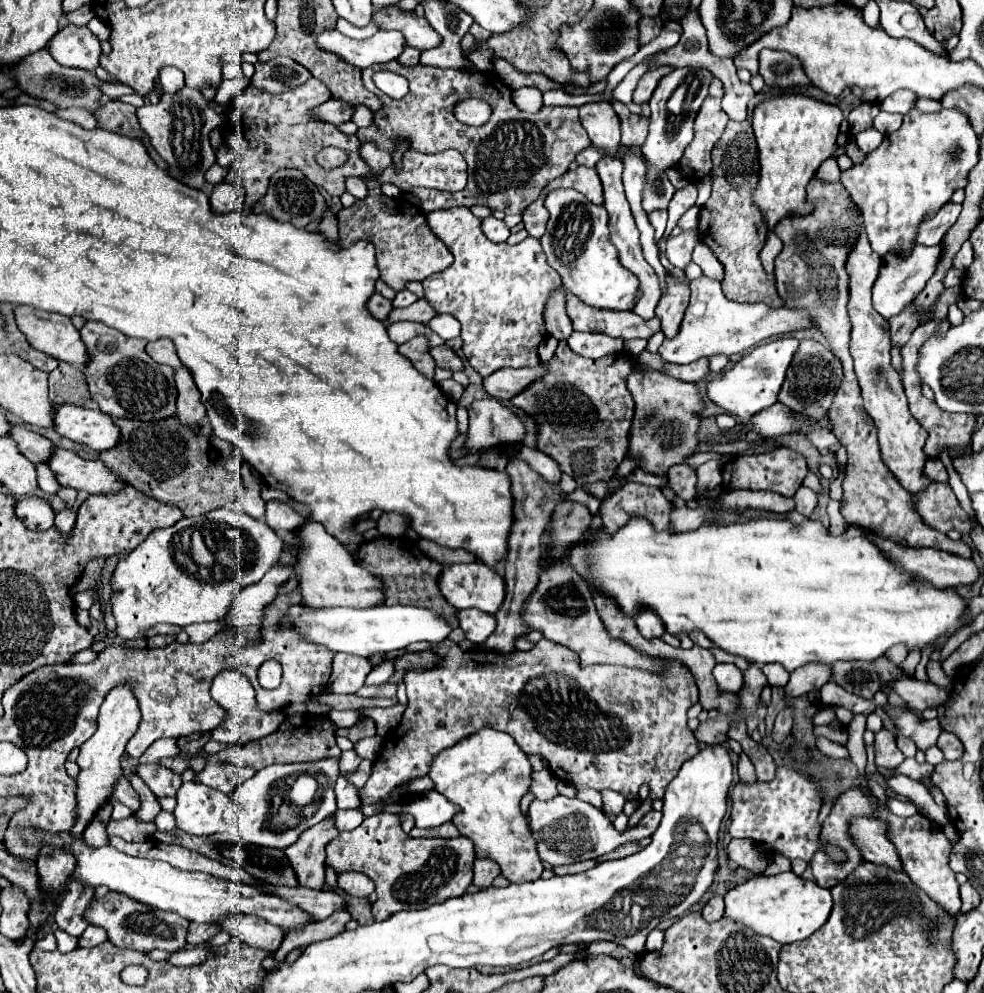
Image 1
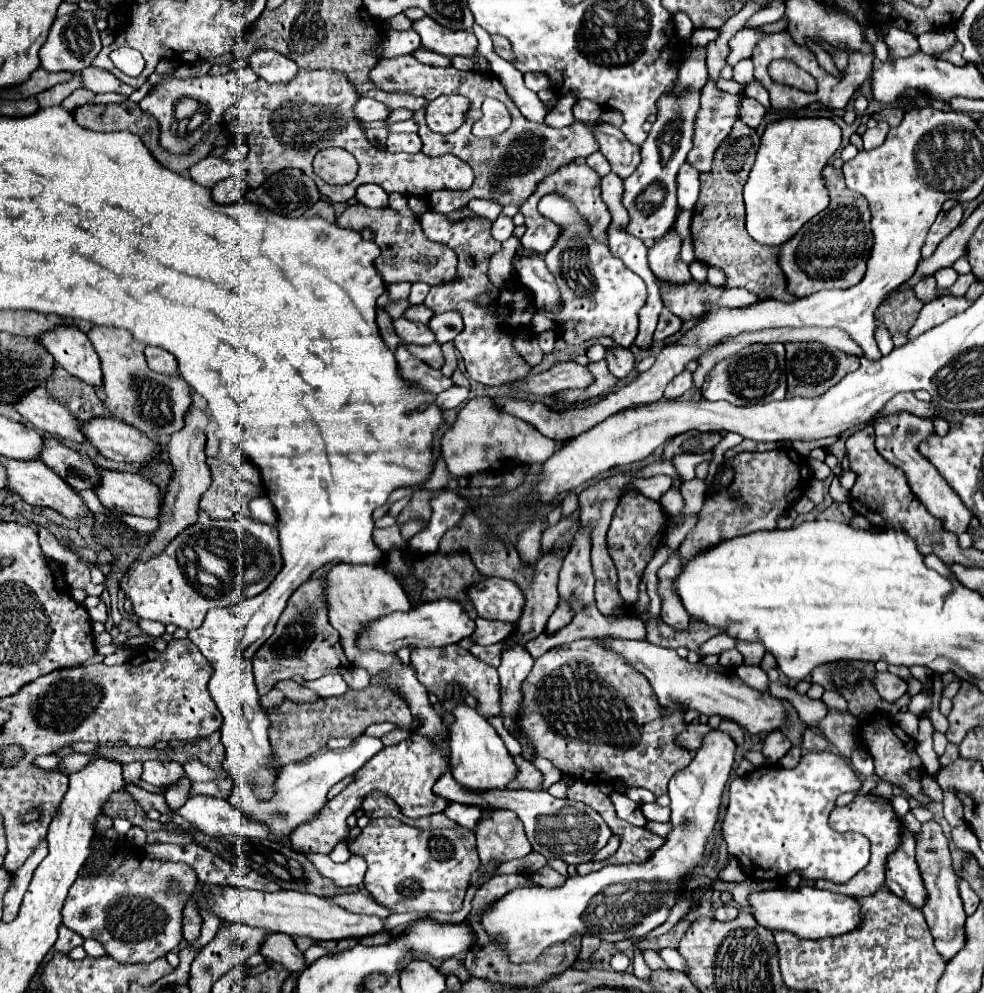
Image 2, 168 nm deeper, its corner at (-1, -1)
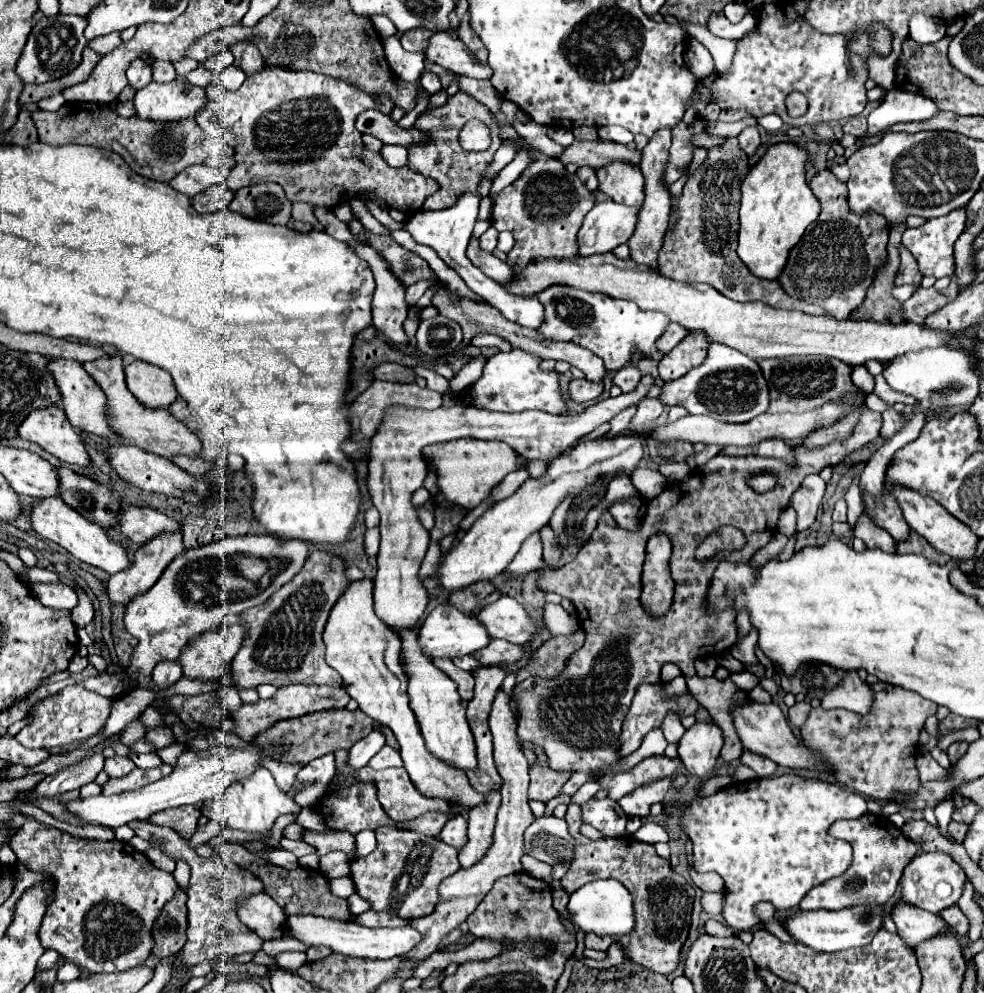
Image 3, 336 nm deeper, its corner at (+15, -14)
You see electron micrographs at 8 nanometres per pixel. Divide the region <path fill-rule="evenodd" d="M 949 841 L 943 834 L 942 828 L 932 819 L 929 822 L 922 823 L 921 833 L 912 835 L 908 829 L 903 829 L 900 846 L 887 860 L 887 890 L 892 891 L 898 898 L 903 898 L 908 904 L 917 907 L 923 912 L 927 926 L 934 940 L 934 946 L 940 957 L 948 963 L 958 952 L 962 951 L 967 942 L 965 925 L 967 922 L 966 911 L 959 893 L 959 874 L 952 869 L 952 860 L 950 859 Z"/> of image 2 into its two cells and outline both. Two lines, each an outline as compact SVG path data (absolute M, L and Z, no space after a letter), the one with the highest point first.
M932 819L922 823L921 833L915 835L916 860L928 897L921 910L934 940L934 946L940 957L948 963L958 952L962 951L967 942L965 925L966 911L959 893L959 874L952 869L949 841L943 834L942 828Z
M903 829L900 846L887 860L887 890L908 904L922 910L927 902L927 891L916 860L916 839L908 829Z

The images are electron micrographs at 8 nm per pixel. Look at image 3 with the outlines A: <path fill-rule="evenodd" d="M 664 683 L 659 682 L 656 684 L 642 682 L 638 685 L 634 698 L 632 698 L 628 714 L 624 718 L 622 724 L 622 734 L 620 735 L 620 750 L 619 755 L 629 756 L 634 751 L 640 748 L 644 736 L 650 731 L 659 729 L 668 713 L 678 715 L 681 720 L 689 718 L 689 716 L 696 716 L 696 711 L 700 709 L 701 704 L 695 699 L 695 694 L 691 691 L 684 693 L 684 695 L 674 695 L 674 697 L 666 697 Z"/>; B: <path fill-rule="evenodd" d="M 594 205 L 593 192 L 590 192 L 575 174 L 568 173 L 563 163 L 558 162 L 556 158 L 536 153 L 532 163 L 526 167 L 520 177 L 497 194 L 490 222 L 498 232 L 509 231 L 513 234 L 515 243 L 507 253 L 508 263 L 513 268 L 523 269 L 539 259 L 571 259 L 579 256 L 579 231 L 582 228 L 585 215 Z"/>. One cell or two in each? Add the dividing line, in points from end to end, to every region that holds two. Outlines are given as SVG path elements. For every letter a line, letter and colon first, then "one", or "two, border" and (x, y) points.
A: one
B: one

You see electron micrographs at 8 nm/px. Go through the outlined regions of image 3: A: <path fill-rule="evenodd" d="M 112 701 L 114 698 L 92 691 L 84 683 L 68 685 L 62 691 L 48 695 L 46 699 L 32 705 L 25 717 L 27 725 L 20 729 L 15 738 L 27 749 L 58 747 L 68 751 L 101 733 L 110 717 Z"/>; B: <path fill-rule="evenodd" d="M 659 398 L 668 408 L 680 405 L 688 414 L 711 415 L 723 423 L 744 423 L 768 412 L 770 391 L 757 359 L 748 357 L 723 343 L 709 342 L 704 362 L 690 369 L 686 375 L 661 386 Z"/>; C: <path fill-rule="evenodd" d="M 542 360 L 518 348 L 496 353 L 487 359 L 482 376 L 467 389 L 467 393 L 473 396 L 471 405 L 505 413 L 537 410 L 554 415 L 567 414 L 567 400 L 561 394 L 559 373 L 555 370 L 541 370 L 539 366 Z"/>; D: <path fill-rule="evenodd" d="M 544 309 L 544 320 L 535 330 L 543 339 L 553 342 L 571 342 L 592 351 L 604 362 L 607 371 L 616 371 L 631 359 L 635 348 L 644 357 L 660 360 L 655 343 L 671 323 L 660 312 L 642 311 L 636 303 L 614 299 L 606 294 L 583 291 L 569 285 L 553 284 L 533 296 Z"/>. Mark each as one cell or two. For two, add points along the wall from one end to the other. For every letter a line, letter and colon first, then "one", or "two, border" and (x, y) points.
A: one
B: one
C: one
D: one

